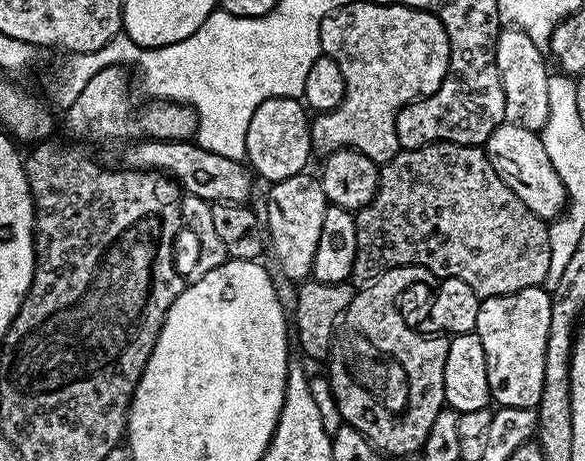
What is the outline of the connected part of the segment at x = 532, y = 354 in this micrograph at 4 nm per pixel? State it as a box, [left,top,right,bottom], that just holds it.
[476,286,552,409]

